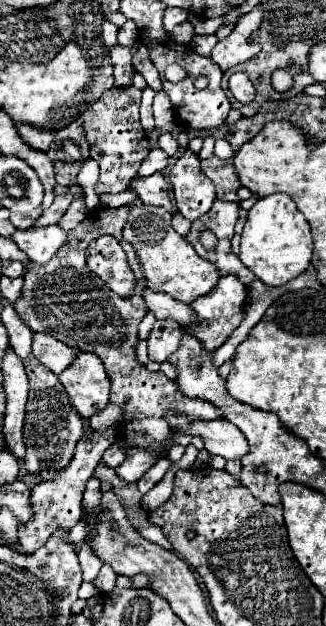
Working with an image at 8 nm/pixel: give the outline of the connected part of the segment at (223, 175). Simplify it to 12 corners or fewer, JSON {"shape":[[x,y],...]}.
{"shape":[[234,169],[202,171],[216,185],[216,199],[240,201],[240,183]]}

